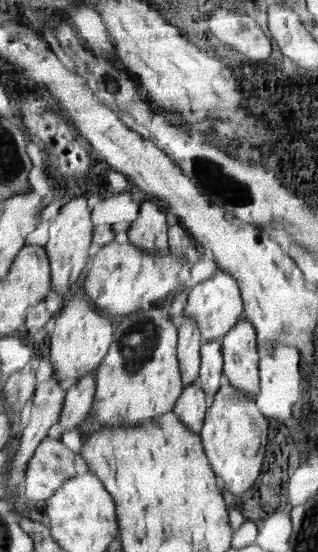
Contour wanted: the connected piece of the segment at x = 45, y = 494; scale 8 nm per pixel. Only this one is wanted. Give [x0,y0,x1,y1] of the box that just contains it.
[25,433,76,504]

